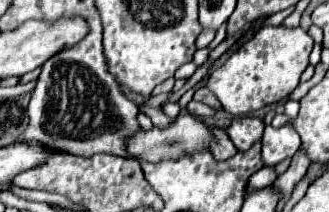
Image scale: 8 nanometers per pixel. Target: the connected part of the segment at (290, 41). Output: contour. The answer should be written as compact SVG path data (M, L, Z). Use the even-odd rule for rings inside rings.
M263 26L231 58L211 72L207 88L219 98L223 110L231 112L233 116L243 116L263 106L281 102L297 88L301 74L309 66L311 48L313 38L301 26Z

